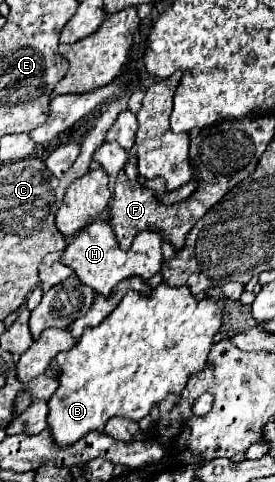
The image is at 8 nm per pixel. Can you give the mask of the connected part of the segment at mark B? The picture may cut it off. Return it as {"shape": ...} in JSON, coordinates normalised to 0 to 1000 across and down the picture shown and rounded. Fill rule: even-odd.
{"shape":[[[582,587],[545,616],[502,604],[473,604],[429,629],[429,641],[385,658],[356,678],[313,678],[298,703],[233,732],[204,737],[218,761],[218,803],[175,832],[182,861],[175,882],[196,915],[225,927],[276,919],[327,894],[378,894],[400,865],[465,865],[509,873],[545,849],[618,815],[655,815],[676,803],[691,778],[735,770],[756,732],[778,716],[778,695],[807,674],[807,633],[778,620],[713,620],[691,600],[640,600]]]}

